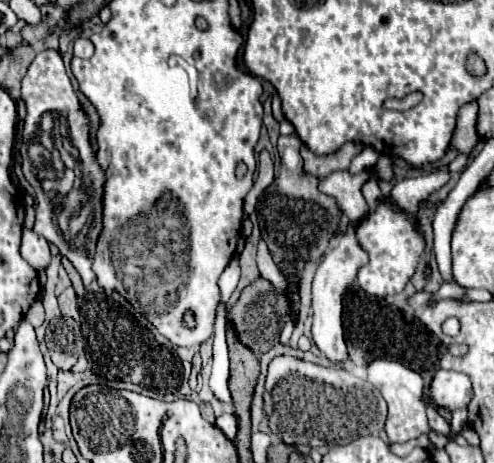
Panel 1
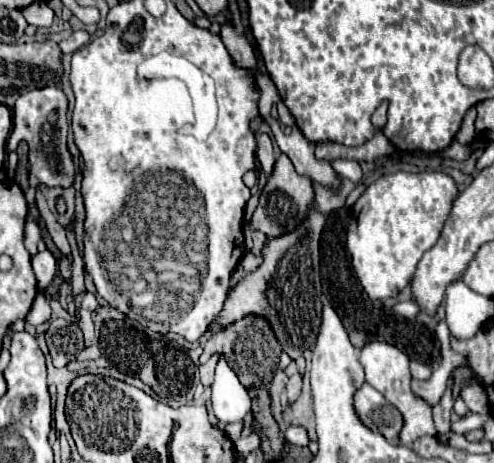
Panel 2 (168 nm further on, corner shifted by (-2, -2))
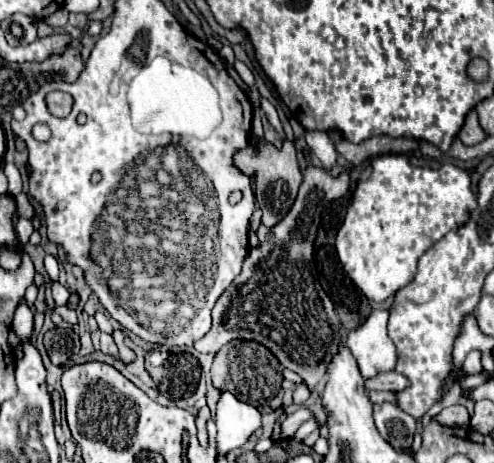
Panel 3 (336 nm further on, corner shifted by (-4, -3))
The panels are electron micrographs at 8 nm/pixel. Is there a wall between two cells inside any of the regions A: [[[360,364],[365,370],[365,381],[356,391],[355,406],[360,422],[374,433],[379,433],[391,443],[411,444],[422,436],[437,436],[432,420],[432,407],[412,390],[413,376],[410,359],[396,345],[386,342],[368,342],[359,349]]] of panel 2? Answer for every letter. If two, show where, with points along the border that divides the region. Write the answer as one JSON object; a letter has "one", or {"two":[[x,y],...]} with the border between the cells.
{"A":{"two":[[365,381],[379,391],[401,415],[402,426],[398,432],[398,441]]}}

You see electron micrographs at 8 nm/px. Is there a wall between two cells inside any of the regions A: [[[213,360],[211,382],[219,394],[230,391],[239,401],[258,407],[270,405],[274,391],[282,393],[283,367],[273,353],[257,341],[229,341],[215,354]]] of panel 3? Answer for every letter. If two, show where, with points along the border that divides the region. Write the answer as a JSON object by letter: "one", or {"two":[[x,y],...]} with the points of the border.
{"A":"one"}

